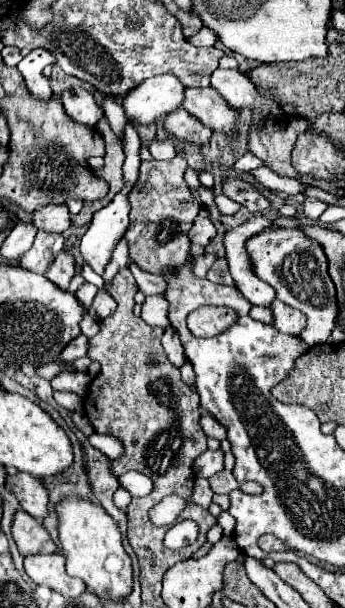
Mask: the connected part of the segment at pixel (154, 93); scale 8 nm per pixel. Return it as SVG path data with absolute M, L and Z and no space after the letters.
M161 74L141 82L123 98L123 110L135 124L151 124L181 106L185 86L177 76Z

